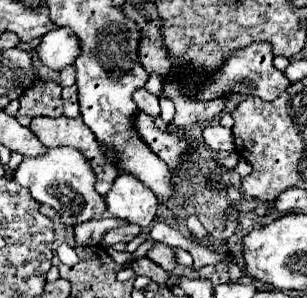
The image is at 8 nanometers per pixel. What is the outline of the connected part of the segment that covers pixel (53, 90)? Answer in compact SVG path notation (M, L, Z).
M37 78L37 80L21 94L19 104L21 104L21 108L19 108L19 112L17 112L17 120L19 120L19 124L23 124L23 126L29 126L29 122L31 122L33 116L61 116L61 114L63 114L63 108L61 108L61 104L63 104L63 102L61 102L61 86L59 86L57 82L53 82L53 80Z

